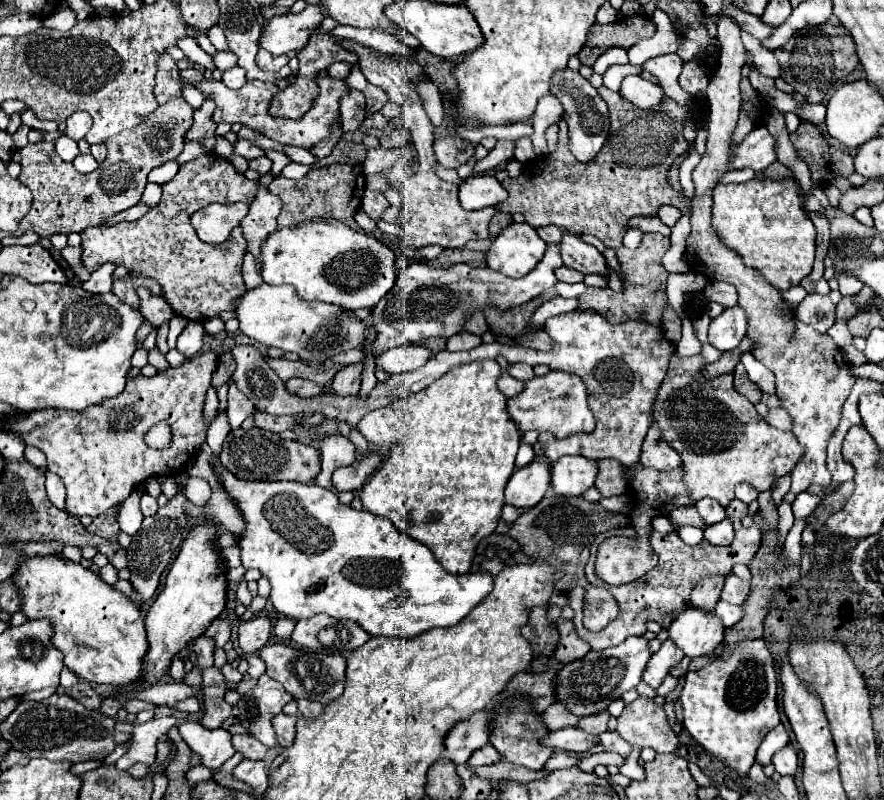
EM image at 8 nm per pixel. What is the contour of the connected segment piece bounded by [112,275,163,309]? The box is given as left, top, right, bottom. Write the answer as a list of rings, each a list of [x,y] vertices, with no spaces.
[[[127,275],[123,278],[116,279],[113,283],[112,292],[119,295],[125,303],[131,303],[135,309],[139,309],[139,299],[137,299],[136,289],[140,286],[151,289],[155,295],[161,295],[161,285],[154,279],[144,276]]]

